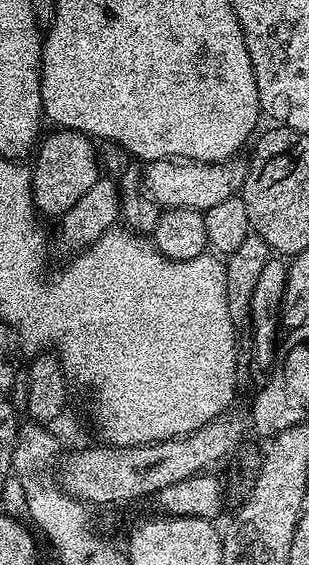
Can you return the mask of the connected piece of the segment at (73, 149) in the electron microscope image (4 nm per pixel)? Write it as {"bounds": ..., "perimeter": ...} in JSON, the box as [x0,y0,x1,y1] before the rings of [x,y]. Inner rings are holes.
{"bounds":[31,129,98,219],"perimeter":[[[57,129],[44,141],[45,138],[31,161],[33,205],[42,218],[59,219],[67,211],[71,211],[71,207],[75,207],[75,203],[79,203],[79,199],[90,189],[91,183],[97,181],[98,146],[94,138],[70,129]]]}

